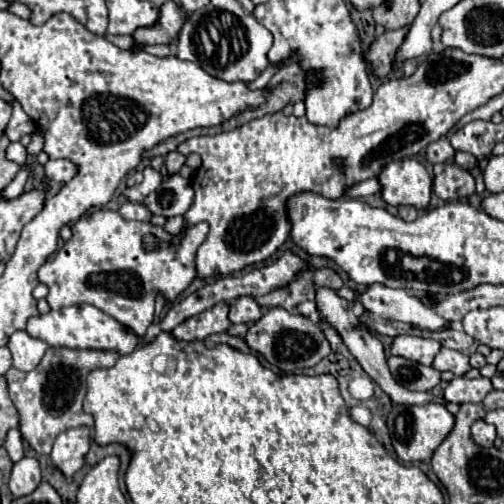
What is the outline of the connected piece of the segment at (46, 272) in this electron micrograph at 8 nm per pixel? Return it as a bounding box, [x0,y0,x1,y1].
[38,209,208,337]

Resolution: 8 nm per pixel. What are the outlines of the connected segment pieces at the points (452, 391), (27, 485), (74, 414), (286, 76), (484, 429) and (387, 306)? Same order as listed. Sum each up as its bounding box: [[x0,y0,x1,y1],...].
[[444,377,494,403],[10,457,40,497],[6,347,120,453],[266,63,304,113],[472,419,496,447],[358,283,448,331]]

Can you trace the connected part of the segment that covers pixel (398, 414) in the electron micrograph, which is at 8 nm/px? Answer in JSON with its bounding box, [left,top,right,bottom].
[388,405,454,463]

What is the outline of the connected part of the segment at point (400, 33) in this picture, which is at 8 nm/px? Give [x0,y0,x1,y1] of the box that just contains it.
[370,27,410,77]

